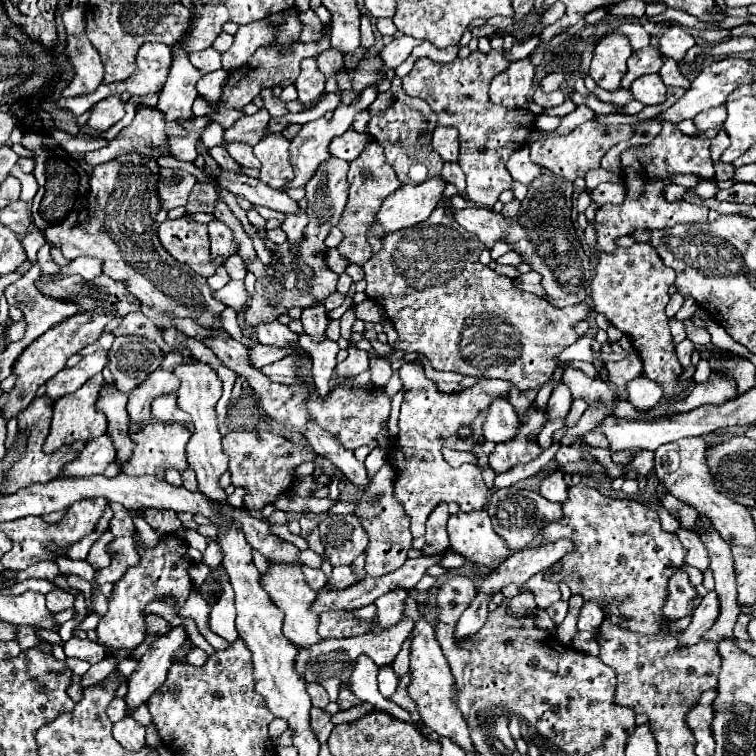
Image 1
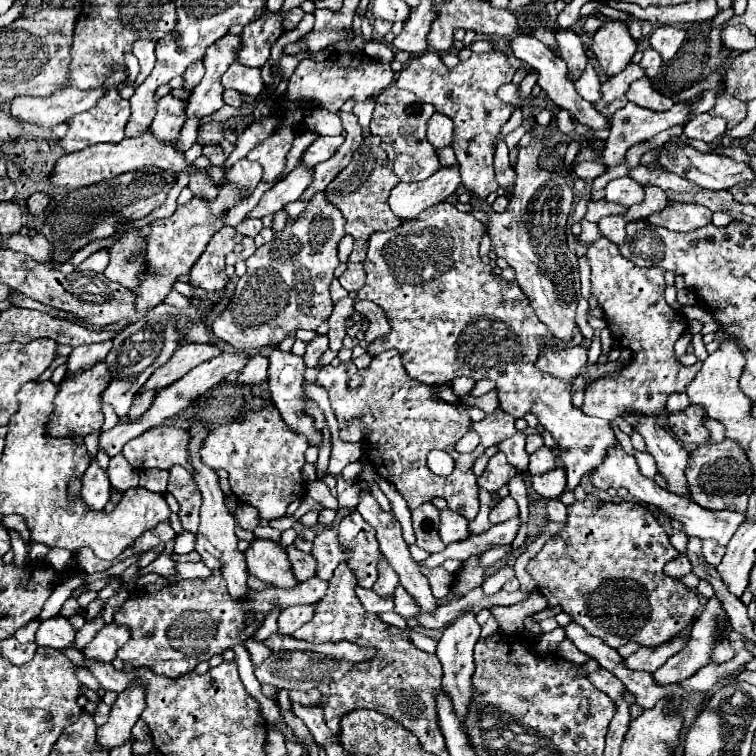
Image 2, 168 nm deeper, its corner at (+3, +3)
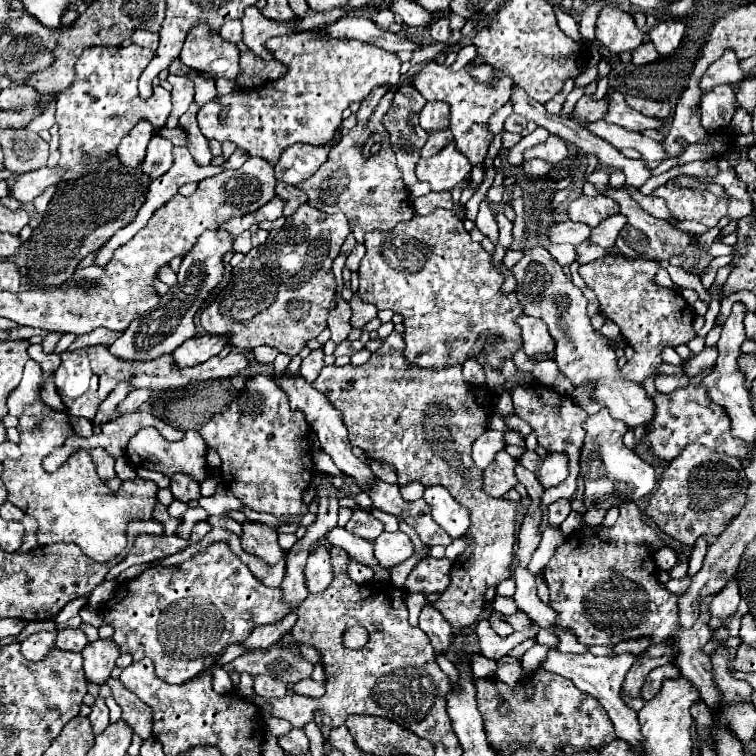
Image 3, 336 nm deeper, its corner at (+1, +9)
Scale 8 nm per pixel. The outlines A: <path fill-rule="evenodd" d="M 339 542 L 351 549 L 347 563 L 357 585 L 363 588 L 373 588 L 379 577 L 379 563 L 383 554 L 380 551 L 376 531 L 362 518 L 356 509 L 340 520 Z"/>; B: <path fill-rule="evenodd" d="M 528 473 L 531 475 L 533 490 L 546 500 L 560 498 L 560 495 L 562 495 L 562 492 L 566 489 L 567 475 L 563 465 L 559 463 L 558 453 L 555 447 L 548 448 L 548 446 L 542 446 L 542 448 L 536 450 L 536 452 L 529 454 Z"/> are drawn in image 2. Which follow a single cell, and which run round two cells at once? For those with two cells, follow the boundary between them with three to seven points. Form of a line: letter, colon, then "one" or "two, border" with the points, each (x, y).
A: one
B: two, border (559, 463), (544, 473), (531, 475)

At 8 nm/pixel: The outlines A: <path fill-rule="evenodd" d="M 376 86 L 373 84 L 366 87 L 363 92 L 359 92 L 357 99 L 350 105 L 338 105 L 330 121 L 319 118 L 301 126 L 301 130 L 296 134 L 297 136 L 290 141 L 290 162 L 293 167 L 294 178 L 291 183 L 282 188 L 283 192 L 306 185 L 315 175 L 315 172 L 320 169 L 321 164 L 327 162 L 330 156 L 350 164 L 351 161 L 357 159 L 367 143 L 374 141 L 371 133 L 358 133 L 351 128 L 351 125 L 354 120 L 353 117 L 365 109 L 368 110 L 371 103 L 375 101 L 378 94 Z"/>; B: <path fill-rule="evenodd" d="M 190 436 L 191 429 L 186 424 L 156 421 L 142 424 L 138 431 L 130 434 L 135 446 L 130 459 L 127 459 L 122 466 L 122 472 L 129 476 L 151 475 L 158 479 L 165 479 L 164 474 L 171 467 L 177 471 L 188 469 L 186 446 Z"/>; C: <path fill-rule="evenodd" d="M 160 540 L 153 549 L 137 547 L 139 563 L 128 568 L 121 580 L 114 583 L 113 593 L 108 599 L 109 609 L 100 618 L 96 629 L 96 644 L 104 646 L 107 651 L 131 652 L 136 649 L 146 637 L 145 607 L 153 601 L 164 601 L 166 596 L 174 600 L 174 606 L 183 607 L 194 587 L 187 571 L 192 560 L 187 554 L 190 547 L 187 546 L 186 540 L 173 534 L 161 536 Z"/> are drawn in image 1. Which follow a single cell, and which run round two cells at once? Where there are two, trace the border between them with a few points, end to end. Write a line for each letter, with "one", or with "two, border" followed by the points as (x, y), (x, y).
A: two, border (350, 128), (336, 136), (328, 144), (327, 149), (330, 155)
B: one
C: one

